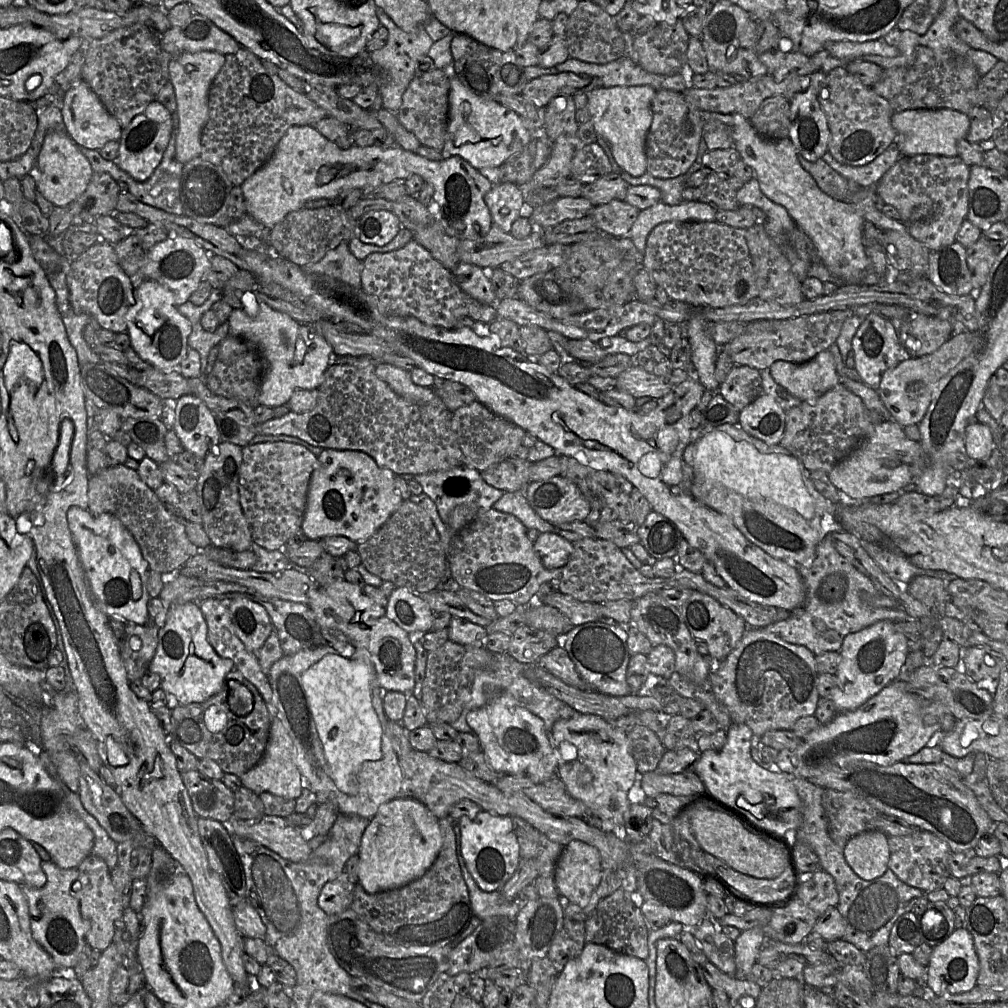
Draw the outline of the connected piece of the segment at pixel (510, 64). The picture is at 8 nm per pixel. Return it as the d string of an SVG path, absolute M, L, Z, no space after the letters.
M454 33L451 53L455 76L469 91L481 98L497 101L504 95L521 95L528 82L525 67L517 62L514 51L503 52L463 33Z

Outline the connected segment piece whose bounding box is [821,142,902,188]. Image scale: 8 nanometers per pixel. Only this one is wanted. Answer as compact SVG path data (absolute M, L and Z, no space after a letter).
M893 142L875 160L864 166L841 164L829 151L826 152L821 159L850 182L858 184L863 188L874 188L886 171L890 169L901 156L902 154L897 144Z

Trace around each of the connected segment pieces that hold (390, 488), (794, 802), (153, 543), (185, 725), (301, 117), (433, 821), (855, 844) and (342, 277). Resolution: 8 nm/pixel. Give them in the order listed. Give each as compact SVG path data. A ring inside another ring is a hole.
M323 449L318 456L320 466L312 473L301 530L311 540L344 536L356 543L371 538L398 509L404 500L395 487L396 474L379 465L371 456L359 451Z
M731 723L726 729L727 740L722 749L708 750L699 754L693 771L700 777L707 791L743 813L760 830L781 842L791 843L802 824L802 801L797 793L792 774L772 772L758 765L751 756L755 736L745 724Z
M124 465L108 467L90 476L88 510L92 514L109 513L117 517L138 543L151 570L175 574L195 553L184 525L160 501L156 492L140 478L138 472Z
M233 669L224 680L222 689L202 703L175 705L171 709L173 718L172 739L198 759L209 759L219 765L224 773L242 776L255 767L263 758L272 718L263 696L238 670Z
M244 47L225 56L224 65L209 90L208 105L209 118L201 135L200 157L221 168L228 179L239 187L271 158L290 127L312 126L327 116L325 110L305 94L289 87L277 74L269 71L260 58Z
M395 798L382 804L369 820L359 847L359 883L368 893L403 887L421 878L443 845L439 819L421 802Z
M876 830L850 838L844 845L844 857L853 872L864 880L873 880L888 870L888 836Z
M341 242L318 262L301 267L305 272L328 277L355 290L361 290L363 262L349 250L348 242Z

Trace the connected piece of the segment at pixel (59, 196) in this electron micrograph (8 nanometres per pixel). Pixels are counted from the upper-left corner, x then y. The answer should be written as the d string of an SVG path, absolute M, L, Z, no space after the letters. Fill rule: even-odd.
M49 132L41 148L37 166L29 173L37 183L38 191L55 207L68 206L84 193L91 182L94 172L88 159L81 152L80 147L65 132Z

